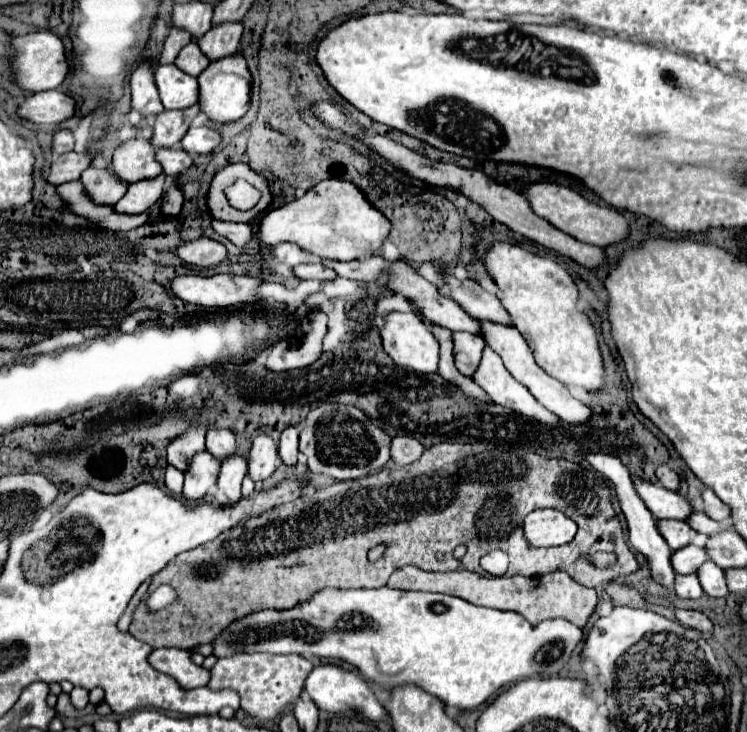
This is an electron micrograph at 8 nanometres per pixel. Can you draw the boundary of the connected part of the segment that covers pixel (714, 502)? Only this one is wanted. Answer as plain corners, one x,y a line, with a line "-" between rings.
705,489
703,491
703,507
705,507
705,513
707,513
707,517
711,517
711,519
715,519
715,521
725,521
725,519
729,519
729,515
731,515
731,509
715,495
715,491
713,489

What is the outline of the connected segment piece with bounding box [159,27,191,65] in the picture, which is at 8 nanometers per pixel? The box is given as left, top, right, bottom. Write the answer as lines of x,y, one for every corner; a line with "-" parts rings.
171,27
169,35
167,35
167,39
165,39
165,45
163,45
159,63
161,63
161,65
169,65
169,63
173,63
175,57
179,55
179,51
183,49
183,45
187,45
189,41
191,41
191,39
189,39
189,33

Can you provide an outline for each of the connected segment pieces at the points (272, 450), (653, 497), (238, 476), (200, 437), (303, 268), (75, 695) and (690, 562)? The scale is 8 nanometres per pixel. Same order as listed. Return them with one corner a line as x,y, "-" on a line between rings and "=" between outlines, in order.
259,435
253,441
251,453
249,453
249,475
253,481
263,481
265,477
269,477
277,465
281,463
281,457
277,453
277,443
267,437
267,435
=
633,477
635,489
639,493
639,497
645,501
647,509
653,513
655,519
677,519
677,521
687,521
693,513
693,505
675,491
663,489
659,485
647,483
639,477
=
233,453
221,461
215,499
219,505
231,505
241,497
241,481
247,475
247,457
=
191,423
187,431
177,435
167,445
167,461
181,471
187,471
191,457
205,449
205,427
201,423
=
303,263
295,267
295,275
299,279
317,279
317,281
325,281
325,279
335,279
337,273
329,267
325,267
323,263
=
73,687
71,691
70,700
77,709
85,709
87,703
89,703
89,691
81,689
81,687
=
687,545
679,551
673,553
671,561
673,561
673,569
681,575
691,575
697,573
699,565
703,565
709,559
707,549
705,547
697,547
697,545

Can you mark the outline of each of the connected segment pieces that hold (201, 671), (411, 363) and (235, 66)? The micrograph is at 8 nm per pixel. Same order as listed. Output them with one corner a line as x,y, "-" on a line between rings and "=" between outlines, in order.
155,649
149,655
149,663
157,671
175,677
183,689
203,687
211,679
211,671
207,671
205,667
199,667
199,665
195,665
191,661
191,651
183,651
183,649
=
413,311
387,315
383,319
383,325
379,327
379,335
381,335
381,345
383,345
385,353
399,367
413,369
417,373
435,373
437,371
437,363
439,363
439,343
435,341
435,337
427,329
427,325
=
235,53
221,61
209,65
199,77
199,101
197,105
213,123
233,123
241,119
249,109
249,91
251,91
251,73
247,61

